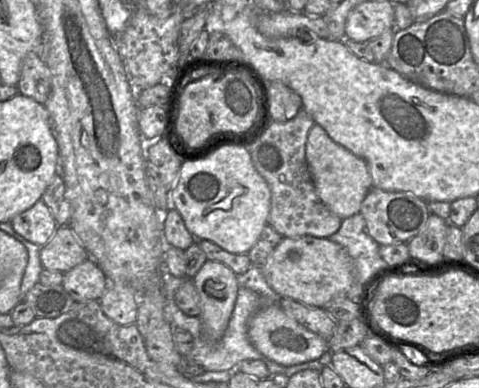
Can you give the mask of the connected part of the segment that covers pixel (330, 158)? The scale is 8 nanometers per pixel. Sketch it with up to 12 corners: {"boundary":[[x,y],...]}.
{"boundary":[[318,124],[305,156],[316,193],[342,220],[373,187],[366,162]]}

